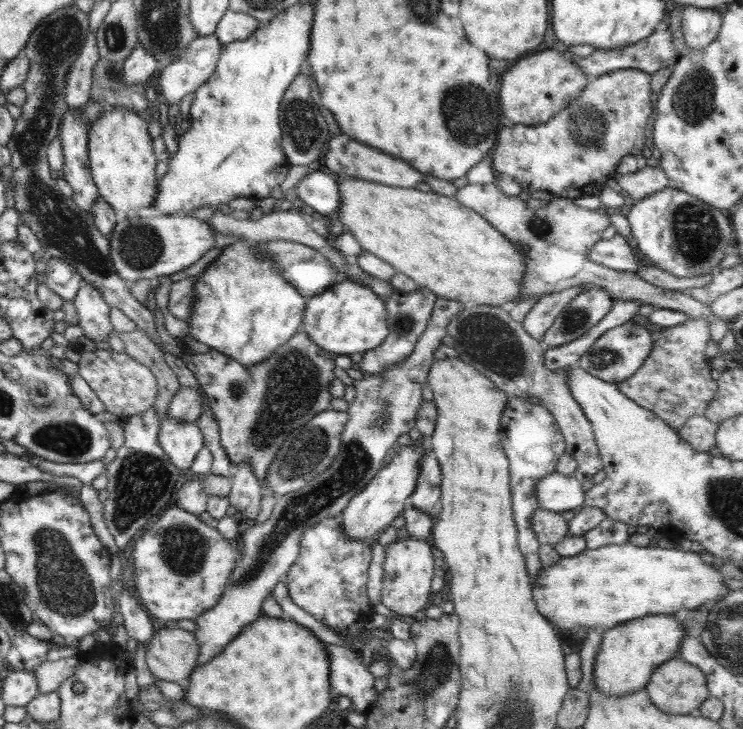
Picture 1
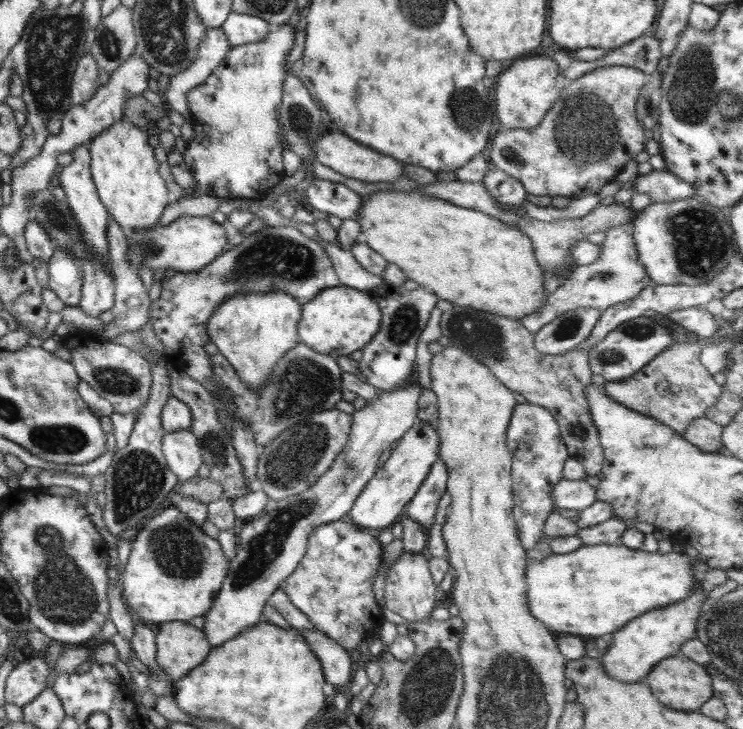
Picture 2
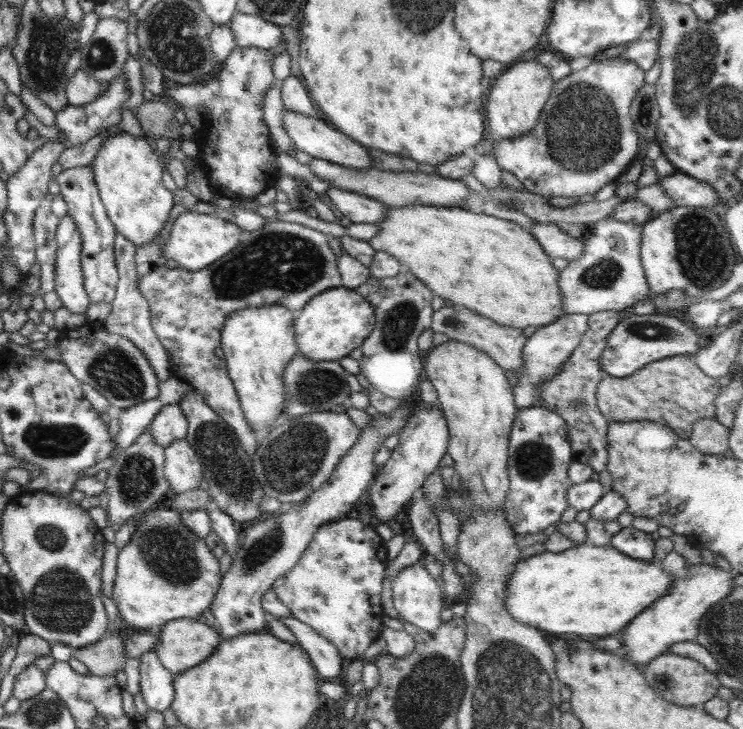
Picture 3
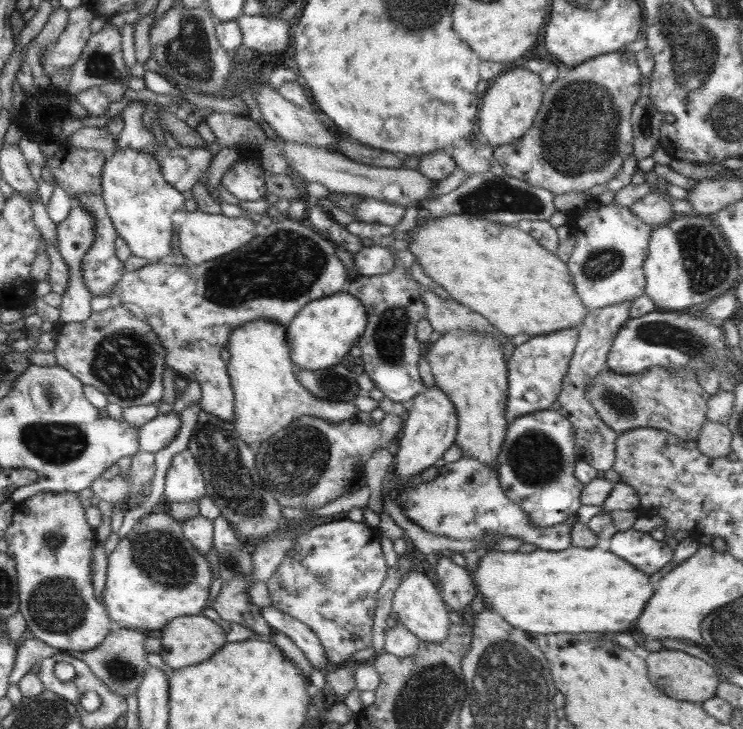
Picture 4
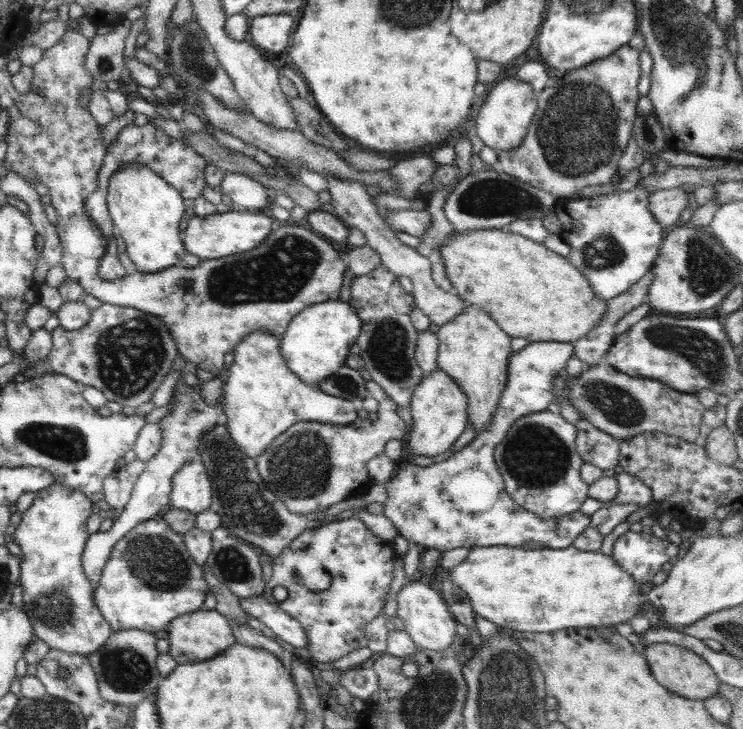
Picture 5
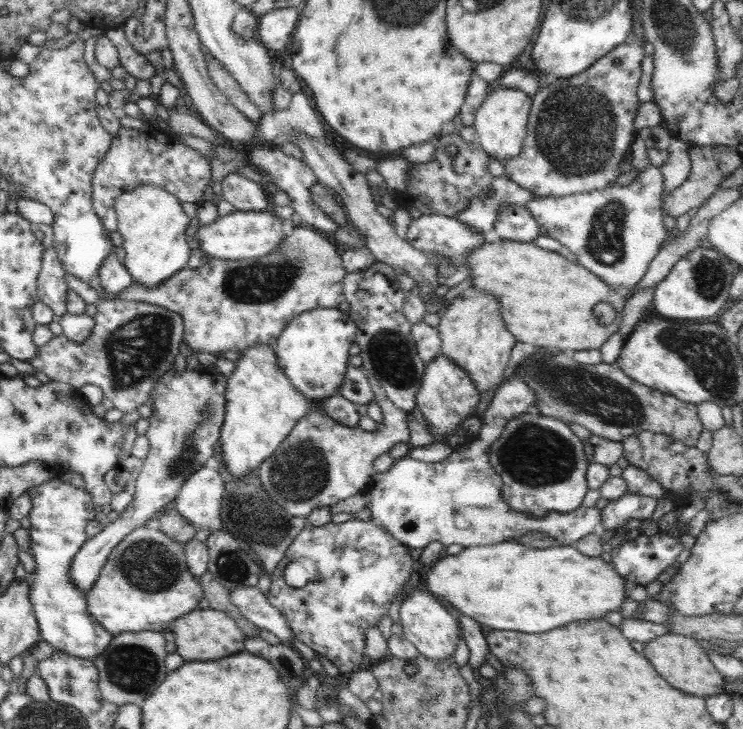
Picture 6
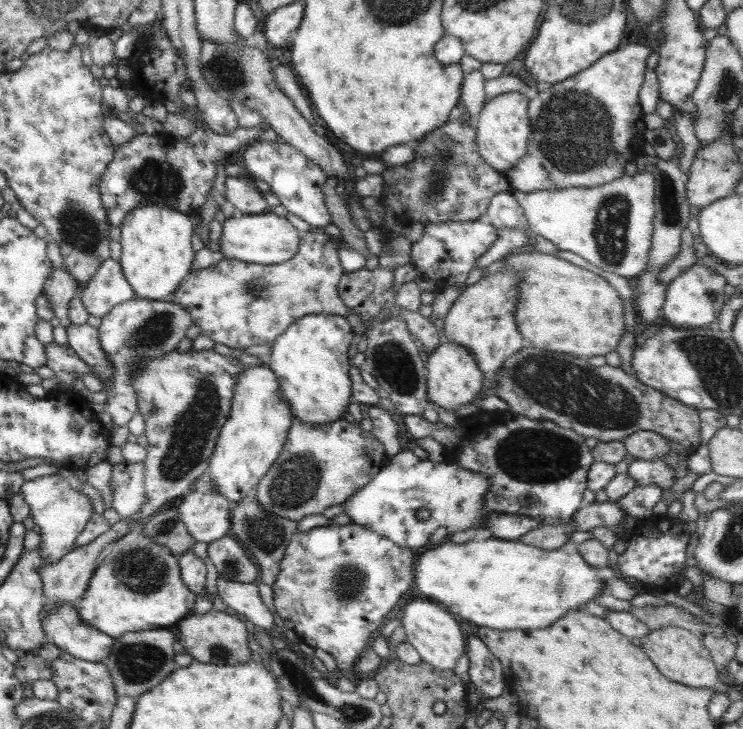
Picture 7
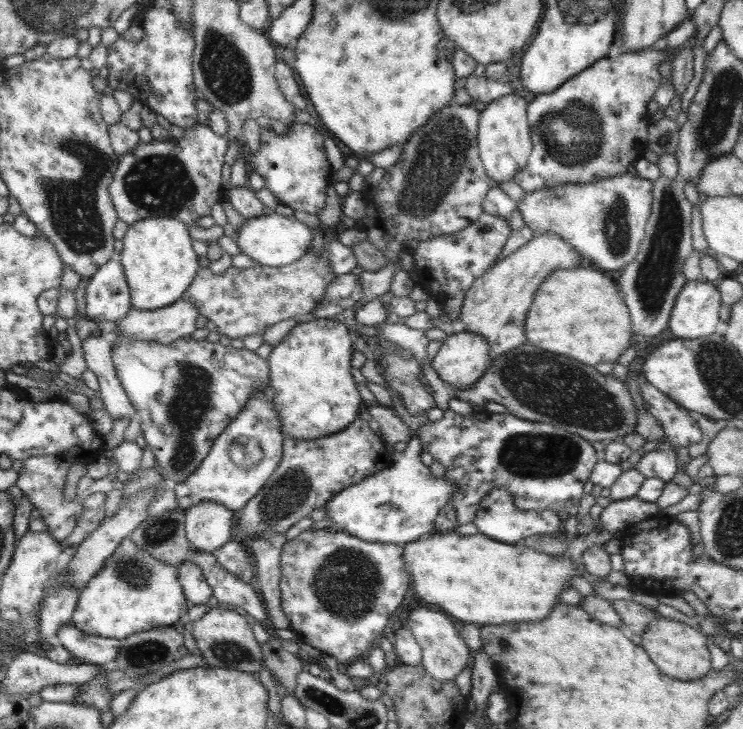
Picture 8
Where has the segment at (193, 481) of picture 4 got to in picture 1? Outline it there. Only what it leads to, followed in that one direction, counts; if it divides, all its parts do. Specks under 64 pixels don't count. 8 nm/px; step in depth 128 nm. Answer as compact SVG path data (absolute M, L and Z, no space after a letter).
M165 418L160 425L159 444L172 464L184 472L203 448L203 436L196 423Z

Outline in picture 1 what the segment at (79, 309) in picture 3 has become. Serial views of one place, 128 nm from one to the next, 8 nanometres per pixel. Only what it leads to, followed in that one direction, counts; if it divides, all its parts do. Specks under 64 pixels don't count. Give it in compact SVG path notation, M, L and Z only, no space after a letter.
M49 258L44 283L50 290L58 293L63 300L71 300L80 290L82 278L67 262L58 258Z

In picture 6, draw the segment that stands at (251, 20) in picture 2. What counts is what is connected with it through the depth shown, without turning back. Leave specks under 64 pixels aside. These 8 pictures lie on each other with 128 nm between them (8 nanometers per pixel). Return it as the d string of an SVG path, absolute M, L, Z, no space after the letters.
M297 7L274 9L259 17L259 43L267 49L282 50L286 48L290 35L297 26Z

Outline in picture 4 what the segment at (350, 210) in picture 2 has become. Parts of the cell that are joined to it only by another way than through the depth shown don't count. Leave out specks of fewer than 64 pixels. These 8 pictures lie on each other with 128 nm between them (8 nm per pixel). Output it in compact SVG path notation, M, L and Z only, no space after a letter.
M374 198L357 199L355 201L355 220L362 222L376 222L386 226L396 226L404 216L405 208L396 206L388 201L376 200Z

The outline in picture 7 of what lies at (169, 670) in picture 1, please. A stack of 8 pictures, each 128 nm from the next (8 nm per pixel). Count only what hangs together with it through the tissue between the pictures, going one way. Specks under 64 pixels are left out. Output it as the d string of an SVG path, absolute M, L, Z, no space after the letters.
M210 609L205 614L190 614L176 624L180 630L180 642L184 652L192 656L194 661L215 665L237 665L251 661L251 650L248 645L246 623L240 621L234 614Z

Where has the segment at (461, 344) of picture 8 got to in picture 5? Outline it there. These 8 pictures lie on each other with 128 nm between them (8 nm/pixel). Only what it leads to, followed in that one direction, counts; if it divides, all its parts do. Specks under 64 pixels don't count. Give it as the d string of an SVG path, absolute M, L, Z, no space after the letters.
M439 369L432 371L430 375L426 375L420 384L416 386L409 408L411 409L412 421L414 423L411 424L412 430L408 430L403 442L406 443L408 452L410 452L412 457L420 455L432 458L446 452L456 443L456 440L464 433L469 424L468 397L464 395L464 390L460 389L458 384L454 383L452 377L448 377L446 372Z

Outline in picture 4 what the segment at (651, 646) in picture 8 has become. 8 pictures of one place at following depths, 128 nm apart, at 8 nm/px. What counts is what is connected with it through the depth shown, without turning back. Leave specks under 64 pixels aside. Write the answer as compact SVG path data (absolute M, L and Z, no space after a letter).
M662 650L650 652L647 662L648 676L653 683L670 698L688 702L703 703L717 693L718 674L714 666L696 656L691 656L678 650Z

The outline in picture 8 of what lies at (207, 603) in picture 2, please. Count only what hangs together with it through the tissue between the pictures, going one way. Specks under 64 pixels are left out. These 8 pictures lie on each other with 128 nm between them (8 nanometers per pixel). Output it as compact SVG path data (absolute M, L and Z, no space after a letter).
M126 537L120 541L120 546L114 554L104 561L104 566L96 572L90 582L79 590L72 624L86 634L122 640L134 633L173 626L179 620L185 620L186 612L191 606L181 587L177 567L159 561L148 554L148 551L143 551L130 537Z

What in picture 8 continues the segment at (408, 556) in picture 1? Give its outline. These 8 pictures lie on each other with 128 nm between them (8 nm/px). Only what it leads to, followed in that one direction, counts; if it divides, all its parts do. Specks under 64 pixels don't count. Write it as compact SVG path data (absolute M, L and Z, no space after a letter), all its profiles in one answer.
M421 604L415 609L412 609L407 620L407 628L412 631L416 642L422 650L422 666L424 666L426 672L430 674L432 678L435 678L440 682L451 681L462 671L463 668L466 667L466 665L470 665L470 661L472 660L470 648L466 646L467 644L460 636L460 633L458 632L458 624L456 624L455 620L448 616L448 614L432 607L424 608Z

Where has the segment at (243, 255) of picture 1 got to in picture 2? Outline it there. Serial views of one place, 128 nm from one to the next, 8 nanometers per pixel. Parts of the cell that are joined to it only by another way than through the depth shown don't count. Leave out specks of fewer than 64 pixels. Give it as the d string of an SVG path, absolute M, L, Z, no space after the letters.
M268 291L234 295L214 310L207 322L207 333L211 343L236 371L236 376L252 392L258 392L266 386L266 380L272 376L283 354L301 342L298 334L301 314L301 304L288 293Z

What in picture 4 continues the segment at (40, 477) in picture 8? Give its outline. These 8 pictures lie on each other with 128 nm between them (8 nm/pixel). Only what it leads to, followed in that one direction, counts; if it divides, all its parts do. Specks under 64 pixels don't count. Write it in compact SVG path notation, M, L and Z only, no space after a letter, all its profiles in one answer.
M42 491L17 504L12 523L3 536L7 542L5 553L17 568L19 611L26 620L28 635L63 652L94 650L111 632L109 612L93 591L92 549L98 539L96 530L86 521L85 512L78 493Z

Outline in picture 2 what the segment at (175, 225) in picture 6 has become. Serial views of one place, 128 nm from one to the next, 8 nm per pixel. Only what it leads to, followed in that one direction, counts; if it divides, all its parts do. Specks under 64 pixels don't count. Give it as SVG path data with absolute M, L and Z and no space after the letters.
M122 118L94 137L87 147L91 154L92 181L96 185L98 196L108 209L111 218L125 231L146 230L158 225L165 205L168 204L168 188L159 175L159 162L154 157L154 148L148 143L147 134L130 121Z

